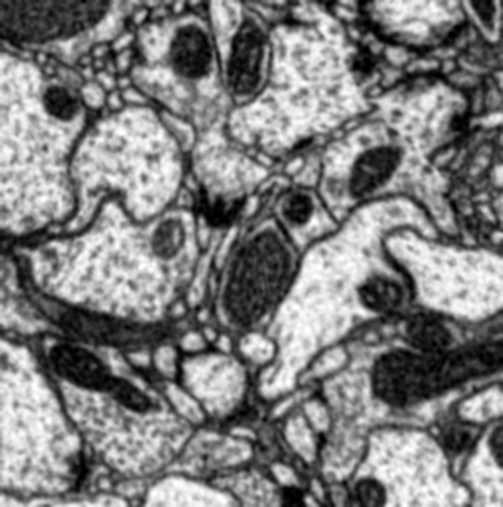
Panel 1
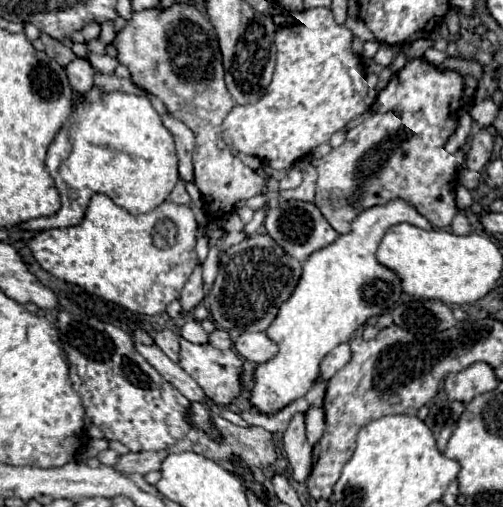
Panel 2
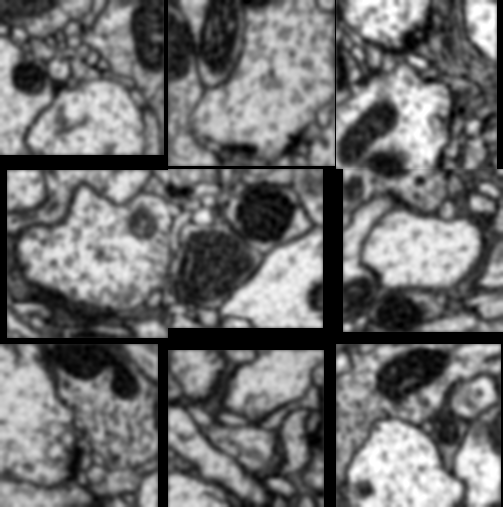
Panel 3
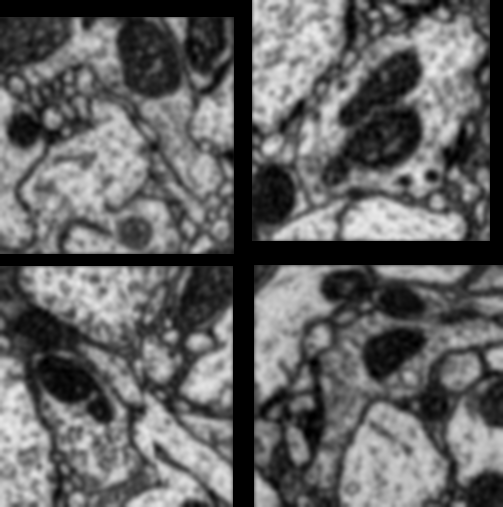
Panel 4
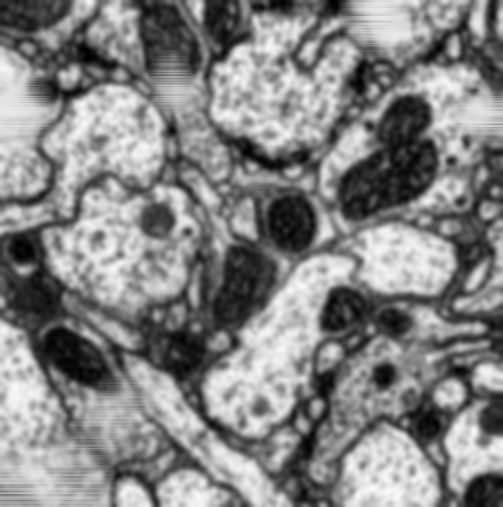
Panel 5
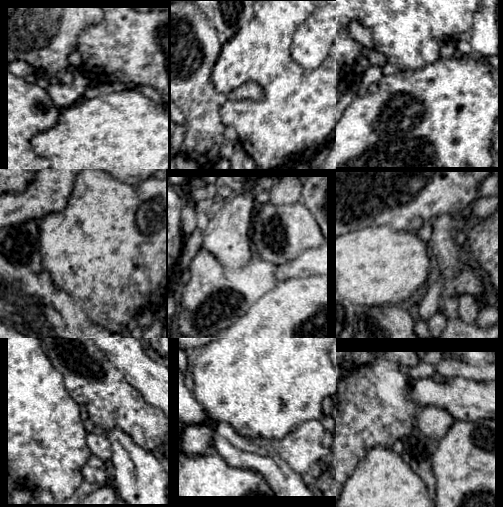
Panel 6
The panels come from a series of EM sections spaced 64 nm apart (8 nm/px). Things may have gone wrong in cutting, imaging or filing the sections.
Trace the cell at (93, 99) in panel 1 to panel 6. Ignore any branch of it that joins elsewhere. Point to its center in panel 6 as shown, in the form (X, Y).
(64, 95)

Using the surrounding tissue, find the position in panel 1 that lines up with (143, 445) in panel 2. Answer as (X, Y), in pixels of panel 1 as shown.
(134, 472)

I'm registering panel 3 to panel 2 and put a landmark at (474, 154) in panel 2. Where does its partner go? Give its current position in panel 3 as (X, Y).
(465, 159)

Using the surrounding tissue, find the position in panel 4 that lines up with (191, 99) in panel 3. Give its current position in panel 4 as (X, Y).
(187, 110)

